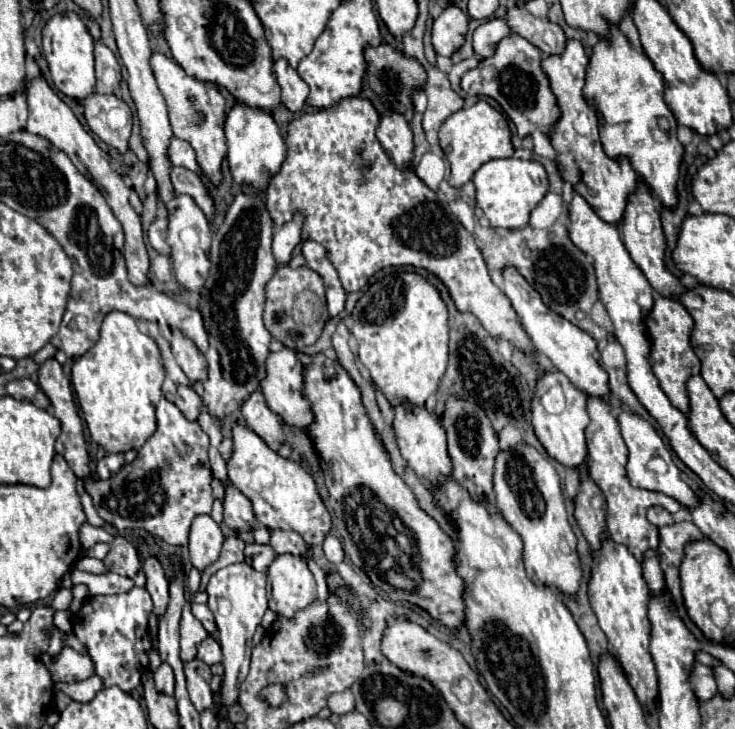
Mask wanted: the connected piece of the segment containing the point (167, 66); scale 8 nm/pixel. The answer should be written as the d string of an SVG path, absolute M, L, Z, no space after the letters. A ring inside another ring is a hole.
M153 51L151 55L151 69L157 79L157 87L163 93L169 109L169 121L173 135L177 139L183 139L191 143L191 147L197 153L197 163L203 175L209 177L209 181L219 187L223 181L221 175L221 163L227 155L227 143L223 133L223 121L225 121L225 99L219 91L219 85L199 81L183 71L173 59L165 57L159 51Z

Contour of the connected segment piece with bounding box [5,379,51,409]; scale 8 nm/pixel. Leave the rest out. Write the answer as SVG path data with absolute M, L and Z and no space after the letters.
M31 379L11 381L11 383L7 383L5 391L7 391L7 395L11 395L11 397L15 397L15 399L35 403L35 405L41 407L41 409L49 409L49 407L51 407L49 397L47 397L47 395L43 393L43 389L41 389L37 383L33 383Z

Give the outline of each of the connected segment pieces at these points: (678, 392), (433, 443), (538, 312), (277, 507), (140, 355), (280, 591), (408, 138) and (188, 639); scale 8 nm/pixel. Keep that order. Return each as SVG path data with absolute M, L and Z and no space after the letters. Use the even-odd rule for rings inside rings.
M659 293L653 295L655 305L649 313L649 321L647 323L647 331L649 331L649 339L651 339L651 367L653 373L659 379L661 389L667 393L667 397L671 399L671 403L681 409L683 413L689 413L689 395L687 395L687 379L693 375L699 375L701 371L701 361L695 355L693 347L691 347L691 331L693 331L693 317L687 313L687 309L673 299L661 297Z
M411 403L393 407L393 413L395 413L393 429L395 429L397 445L399 445L403 459L407 459L409 467L419 477L425 477L431 485L433 485L433 477L437 477L437 473L451 473L449 453L445 449L445 431L441 429L439 417L435 413L429 413L425 407L417 407Z
M505 267L501 271L503 277L503 291L509 297L513 309L519 315L519 321L523 325L523 329L527 331L533 347L541 353L547 355L553 363L553 367L557 371L561 371L563 375L569 377L569 381L583 393L587 395L597 395L597 397L605 397L609 393L609 383L607 383L607 373L605 369L601 369L597 357L597 343L595 339L585 333L583 329L579 329L577 325L573 325L571 321L567 321L565 317L557 315L555 311L551 311L541 295L525 281L525 277L515 269L515 267Z
M235 425L233 441L235 451L227 463L229 479L253 503L255 519L269 529L299 533L309 547L321 545L331 531L331 515L317 493L313 477L299 463L279 457L261 441L261 437L257 437L247 427Z
M111 311L101 325L99 341L79 359L75 359L71 370L71 384L77 401L87 421L91 439L99 443L109 453L125 453L129 449L139 449L157 429L155 405L161 399L161 385L165 379L165 367L161 365L161 351L153 337L139 331L135 319L121 311Z
M283 553L273 559L267 571L268 605L277 615L293 617L297 609L317 599L315 577L301 557Z
M383 113L377 125L377 137L397 167L411 167L413 133L401 113Z
M187 601L183 607L183 617L181 617L181 661L187 663L195 659L197 647L207 635L209 633L205 631L205 627L191 613L191 601Z

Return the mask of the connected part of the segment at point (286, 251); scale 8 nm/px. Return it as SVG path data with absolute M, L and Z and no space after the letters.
M297 211L291 221L283 223L275 235L273 235L273 255L277 263L287 263L291 259L293 249L301 243L301 225L305 221L305 215Z

